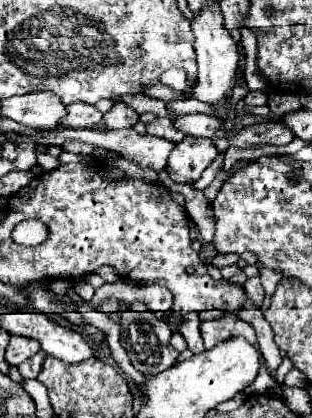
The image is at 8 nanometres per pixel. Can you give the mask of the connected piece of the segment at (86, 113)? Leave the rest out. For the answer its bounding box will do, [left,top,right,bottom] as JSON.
[62,102,102,128]

